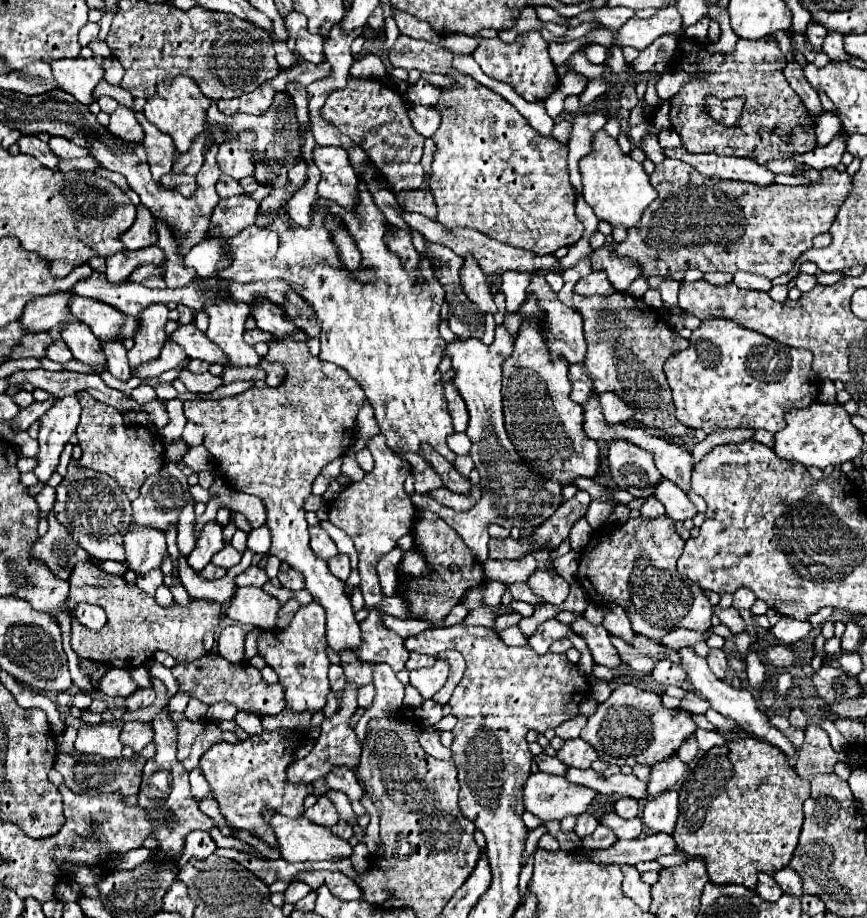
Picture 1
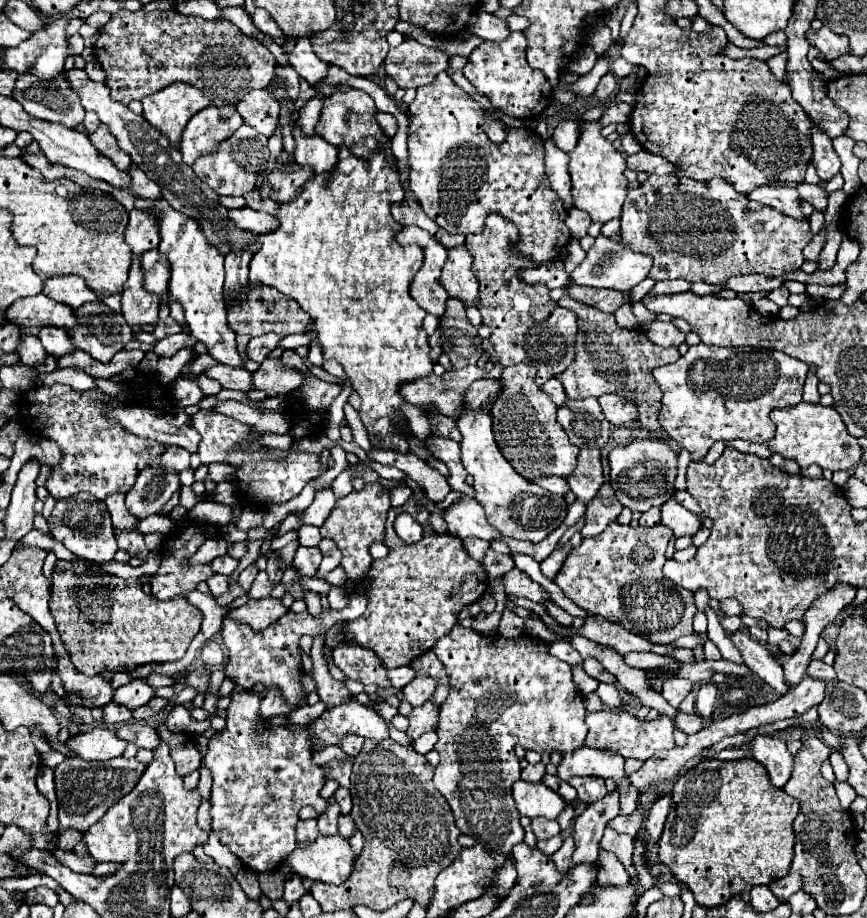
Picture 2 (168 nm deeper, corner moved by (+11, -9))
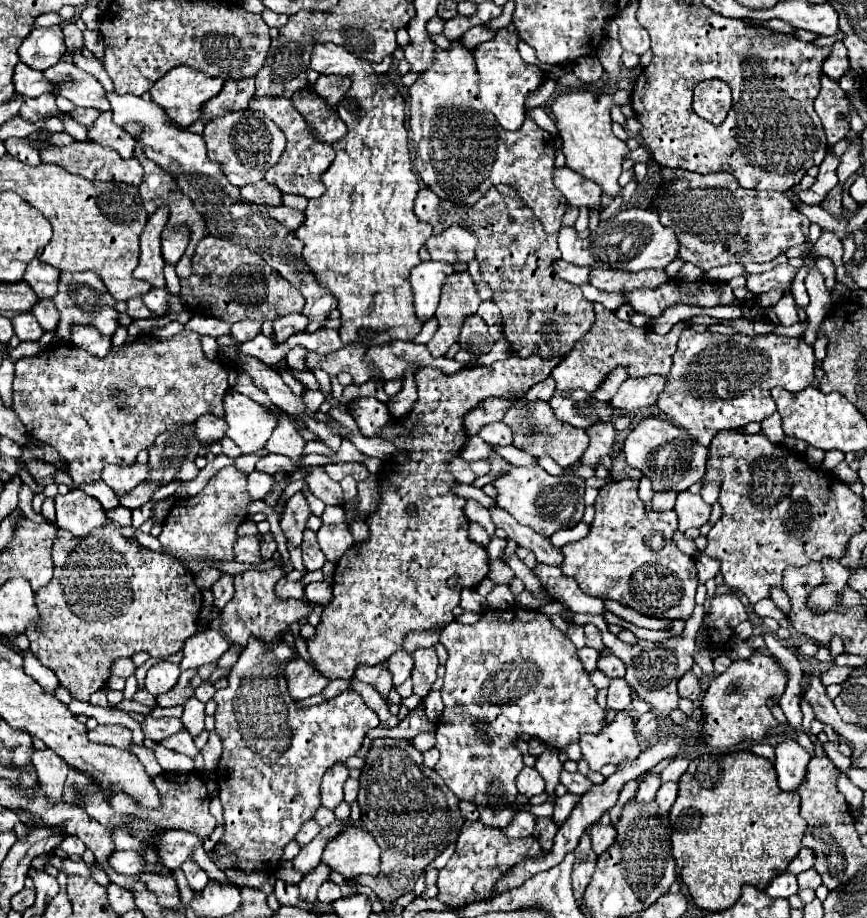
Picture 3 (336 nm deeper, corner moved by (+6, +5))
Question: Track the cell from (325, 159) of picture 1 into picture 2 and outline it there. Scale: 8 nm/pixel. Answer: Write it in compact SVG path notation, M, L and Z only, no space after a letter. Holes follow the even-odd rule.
M294 127L294 139L296 139L296 153L294 153L296 163L302 167L310 167L314 175L330 177L330 171L336 167L338 161L338 149L318 135L306 137L300 131L300 127Z

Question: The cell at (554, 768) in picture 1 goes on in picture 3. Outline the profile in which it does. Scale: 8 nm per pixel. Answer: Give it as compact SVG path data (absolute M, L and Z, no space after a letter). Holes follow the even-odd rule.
M561 771L561 783L573 795L585 795L589 791L589 787L593 785L585 775L581 775L581 773L567 773L567 771Z

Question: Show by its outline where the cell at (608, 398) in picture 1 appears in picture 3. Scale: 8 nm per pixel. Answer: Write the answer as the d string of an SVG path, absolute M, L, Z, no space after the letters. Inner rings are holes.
M647 375L647 377L637 377L637 379L627 379L617 395L611 399L611 405L615 409L621 409L625 413L641 409L641 407L651 407L657 403L659 393L665 387L665 377L661 375Z

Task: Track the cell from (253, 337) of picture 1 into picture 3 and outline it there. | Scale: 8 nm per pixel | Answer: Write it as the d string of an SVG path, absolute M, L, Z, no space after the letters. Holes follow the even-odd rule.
M295 313L295 315L287 315L287 317L275 319L273 327L275 327L277 343L285 343L291 335L305 331L307 325L309 325L309 319L303 313Z

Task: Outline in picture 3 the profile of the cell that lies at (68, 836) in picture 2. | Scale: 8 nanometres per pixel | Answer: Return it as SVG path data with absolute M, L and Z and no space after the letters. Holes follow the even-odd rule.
M65 837L61 843L61 849L67 851L69 855L83 855L85 853L85 845L79 837Z

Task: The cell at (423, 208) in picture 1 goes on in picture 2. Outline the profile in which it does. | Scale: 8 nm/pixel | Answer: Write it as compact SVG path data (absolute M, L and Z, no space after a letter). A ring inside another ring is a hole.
M402 201L392 203L392 217L400 225L418 225L426 229L434 239L438 239L440 245L446 249L450 247L466 247L472 257L472 271L480 283L480 297L476 301L476 307L482 313L482 321L486 327L492 329L492 335L488 341L492 343L498 361L502 367L526 363L536 367L536 383L542 385L550 377L562 373L574 359L574 341L576 341L576 315L568 309L558 307L554 301L540 303L540 299L548 299L548 287L544 285L528 285L518 279L516 269L528 265L530 261L518 253L510 253L512 243L518 239L518 231L514 223L500 215L490 215L486 219L486 227L478 235L452 235L448 231L442 231L432 219L426 217L418 201Z

